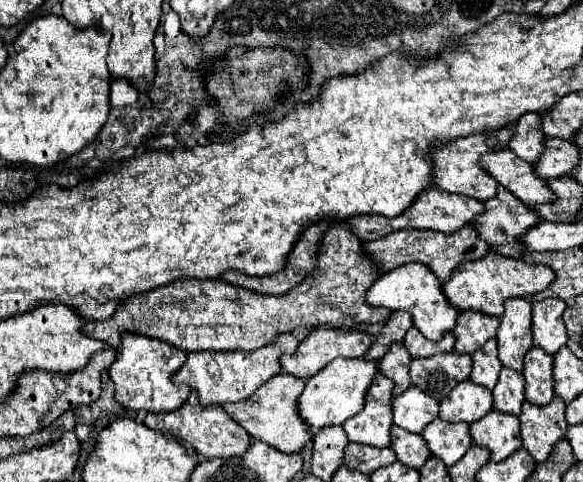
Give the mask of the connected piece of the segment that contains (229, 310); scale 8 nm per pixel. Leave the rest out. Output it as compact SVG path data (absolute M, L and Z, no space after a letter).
M333 223L323 233L315 269L283 295L259 295L225 283L223 279L179 279L171 285L127 297L117 307L115 315L105 321L87 321L81 333L113 349L119 349L121 335L129 331L159 337L185 353L199 349L255 351L271 343L277 335L297 327L311 329L317 325L331 325L349 329L359 323L385 323L391 311L365 303L365 291L379 275L377 267L361 255L361 241L357 235L353 235L347 225Z

